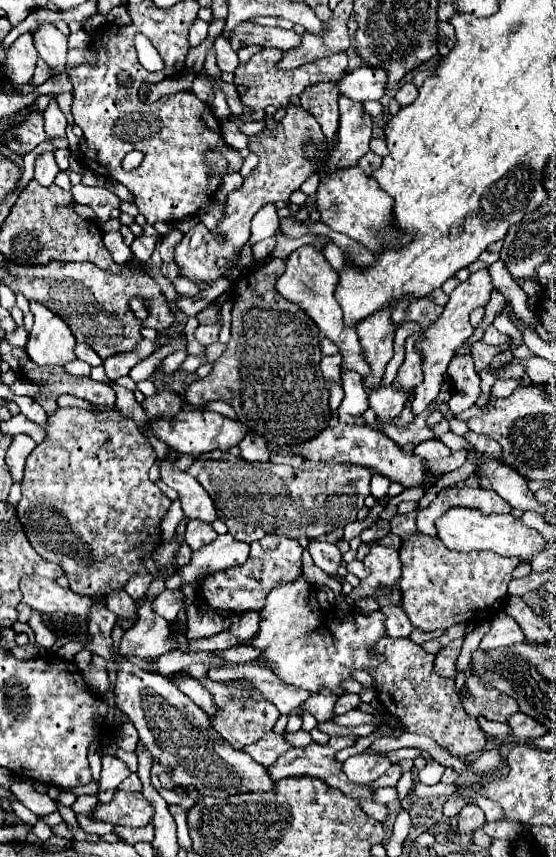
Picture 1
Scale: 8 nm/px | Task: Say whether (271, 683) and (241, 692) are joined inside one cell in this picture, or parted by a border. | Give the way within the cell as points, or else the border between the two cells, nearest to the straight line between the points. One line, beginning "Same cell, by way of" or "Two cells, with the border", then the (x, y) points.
Two cells, with the border (234, 680), (250, 679), (254, 687)

